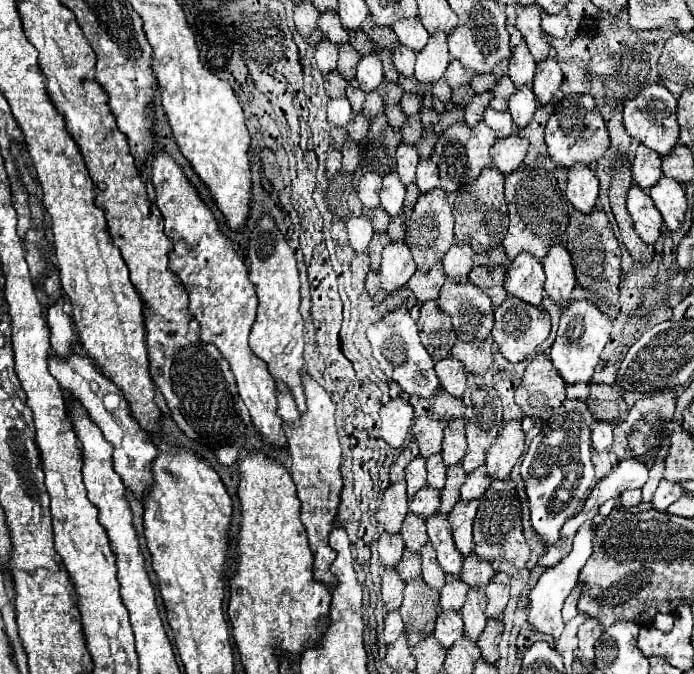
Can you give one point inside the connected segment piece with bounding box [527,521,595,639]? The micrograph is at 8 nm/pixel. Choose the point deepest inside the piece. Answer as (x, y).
(547, 597)

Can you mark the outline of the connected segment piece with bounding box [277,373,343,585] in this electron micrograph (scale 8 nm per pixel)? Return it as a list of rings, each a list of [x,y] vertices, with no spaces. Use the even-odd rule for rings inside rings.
[[[301,373],[301,377],[303,377],[305,395],[307,395],[307,411],[299,413],[295,399],[287,393],[287,389],[279,389],[277,391],[277,399],[279,399],[277,413],[283,419],[283,431],[287,437],[289,453],[293,457],[291,477],[297,485],[297,495],[301,499],[301,521],[307,529],[309,545],[315,555],[315,569],[313,569],[315,579],[327,585],[335,585],[335,575],[329,571],[329,567],[335,561],[337,553],[327,543],[331,521],[337,515],[339,491],[343,487],[343,479],[339,473],[341,445],[337,437],[337,427],[335,427],[335,405],[331,397],[327,395],[327,391],[309,373]]]

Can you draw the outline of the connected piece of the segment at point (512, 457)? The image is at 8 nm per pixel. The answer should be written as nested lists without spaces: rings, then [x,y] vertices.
[[[509,421],[507,425],[503,425],[499,437],[487,451],[485,467],[491,481],[507,481],[523,449],[525,449],[525,435],[521,431],[521,421]]]

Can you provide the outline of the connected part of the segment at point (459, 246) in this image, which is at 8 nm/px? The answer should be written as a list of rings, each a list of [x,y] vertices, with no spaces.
[[[453,243],[441,261],[445,275],[453,281],[467,281],[467,275],[473,269],[471,257],[473,257],[473,251],[467,243]]]

